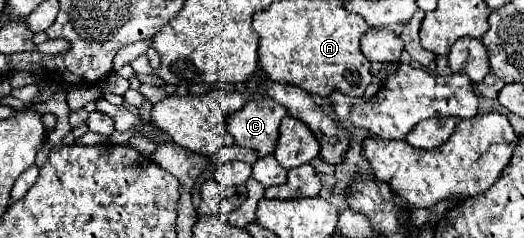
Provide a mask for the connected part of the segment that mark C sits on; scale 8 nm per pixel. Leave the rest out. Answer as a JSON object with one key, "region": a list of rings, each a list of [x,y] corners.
{"region":[[[253,99],[233,115],[229,115],[229,133],[235,145],[257,151],[259,157],[271,155],[277,147],[279,123],[287,115],[287,109],[273,99]]]}

